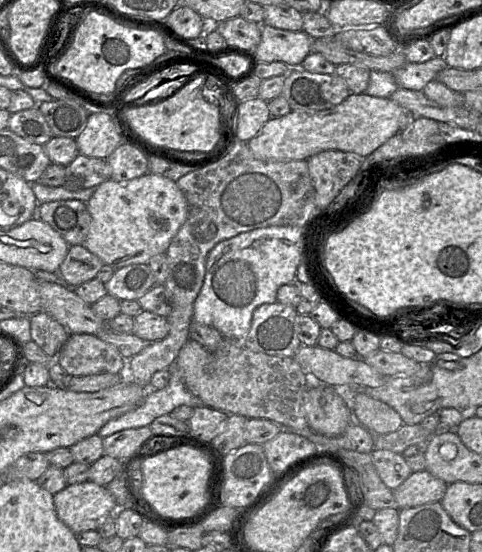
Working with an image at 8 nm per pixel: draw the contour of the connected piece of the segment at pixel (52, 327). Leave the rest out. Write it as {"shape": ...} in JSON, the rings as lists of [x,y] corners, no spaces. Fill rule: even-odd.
{"shape":[[[44,311],[30,317],[31,340],[50,358],[55,359],[70,336],[57,320]]]}

